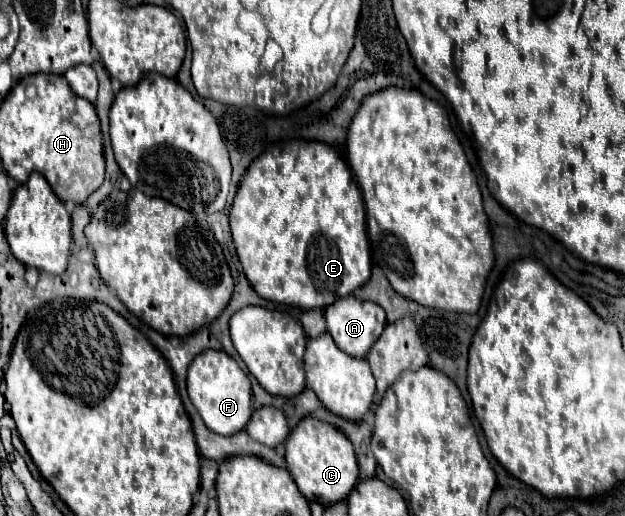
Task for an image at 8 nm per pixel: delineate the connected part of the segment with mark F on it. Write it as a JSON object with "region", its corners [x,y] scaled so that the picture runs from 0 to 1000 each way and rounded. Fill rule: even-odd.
{"region":[[[330,678],[317,686],[301,709],[301,767],[323,806],[326,822],[352,841],[371,845],[384,837],[403,806],[403,748],[390,717],[358,682],[358,678]]]}

